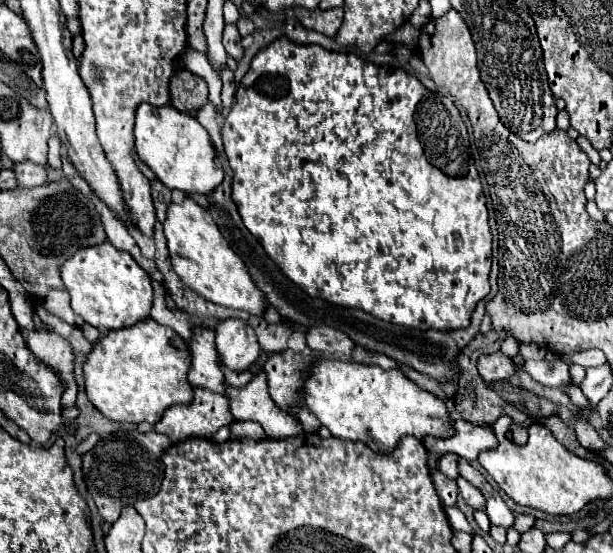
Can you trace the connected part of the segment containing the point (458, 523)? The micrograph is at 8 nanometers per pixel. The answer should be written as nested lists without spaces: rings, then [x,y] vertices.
[[[447,507],[445,509],[445,513],[447,513],[447,519],[449,519],[449,523],[455,527],[455,529],[461,529],[461,531],[467,531],[471,537],[475,535],[473,533],[473,529],[469,527],[469,523],[467,523],[467,519],[461,515],[461,511],[459,511],[459,507]]]

